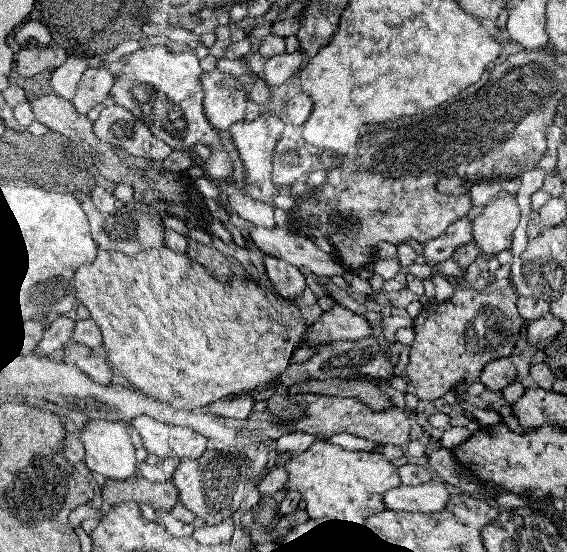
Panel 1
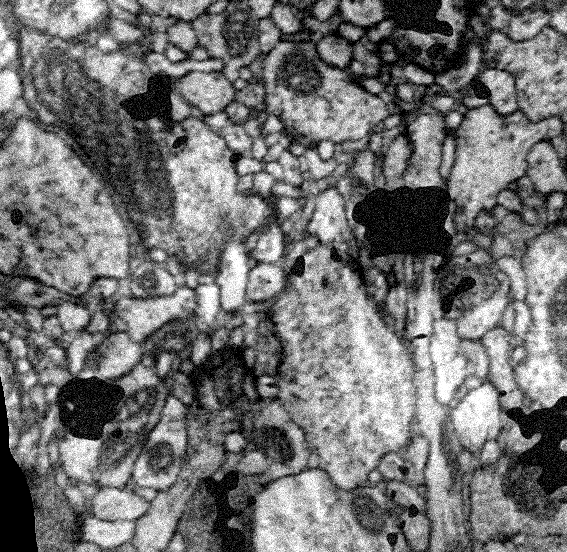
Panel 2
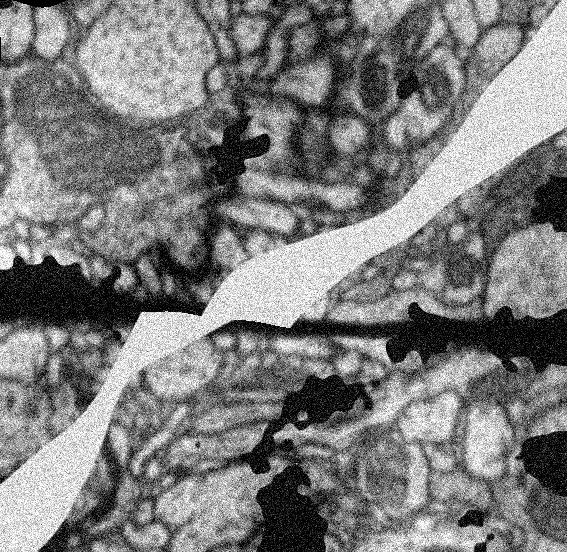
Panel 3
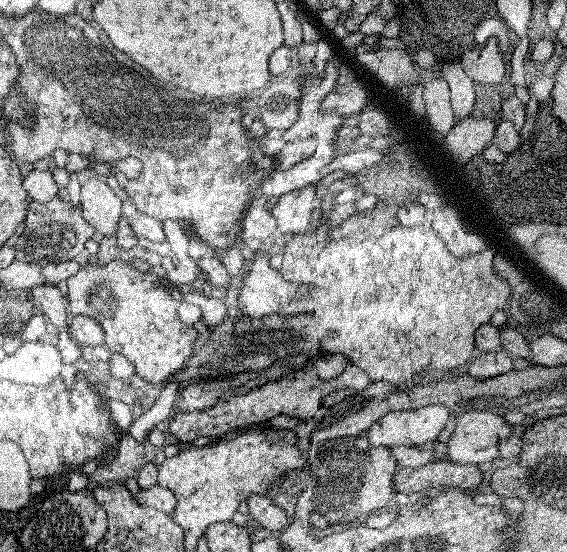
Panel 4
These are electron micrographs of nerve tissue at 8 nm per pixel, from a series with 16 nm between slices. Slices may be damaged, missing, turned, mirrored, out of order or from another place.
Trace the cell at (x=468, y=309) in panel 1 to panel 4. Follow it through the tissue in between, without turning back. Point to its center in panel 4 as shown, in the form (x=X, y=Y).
(x=134, y=308)

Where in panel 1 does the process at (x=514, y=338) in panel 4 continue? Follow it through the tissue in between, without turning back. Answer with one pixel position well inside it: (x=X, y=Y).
(x=57, y=335)

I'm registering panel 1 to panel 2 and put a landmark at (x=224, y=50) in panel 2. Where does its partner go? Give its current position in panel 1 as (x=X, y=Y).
(x=530, y=255)

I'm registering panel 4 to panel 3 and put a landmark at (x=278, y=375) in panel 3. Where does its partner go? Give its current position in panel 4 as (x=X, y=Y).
(x=253, y=340)

